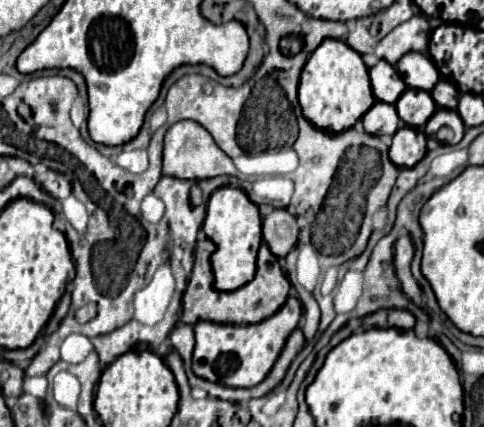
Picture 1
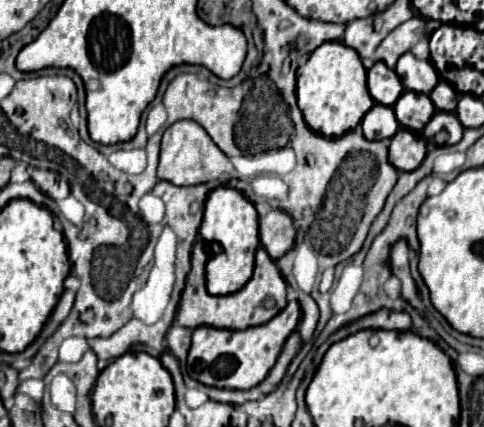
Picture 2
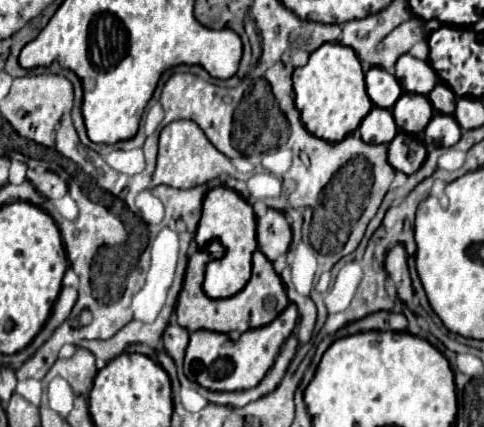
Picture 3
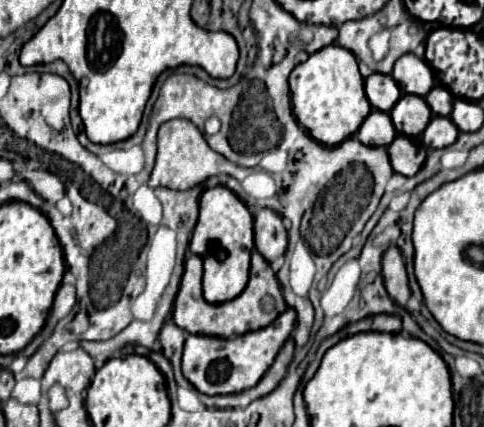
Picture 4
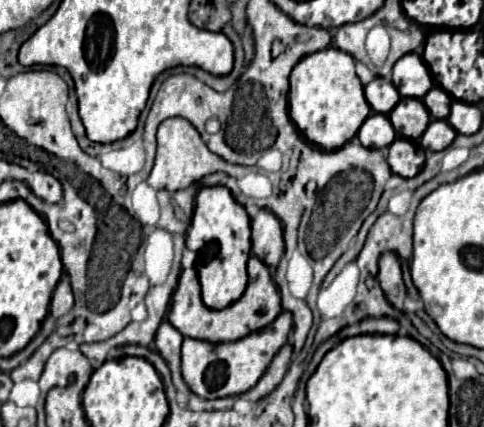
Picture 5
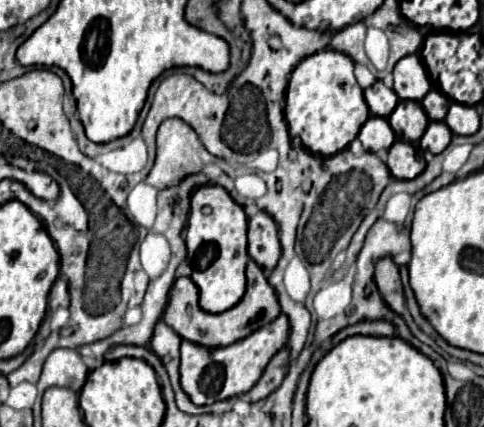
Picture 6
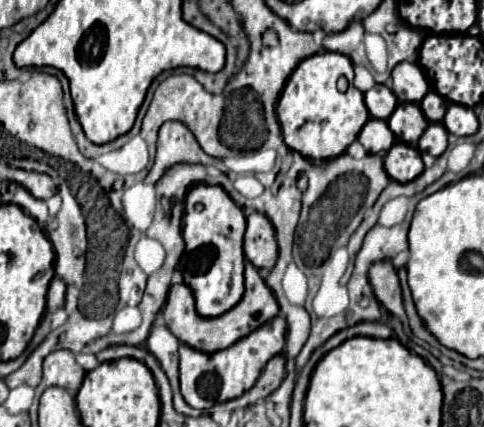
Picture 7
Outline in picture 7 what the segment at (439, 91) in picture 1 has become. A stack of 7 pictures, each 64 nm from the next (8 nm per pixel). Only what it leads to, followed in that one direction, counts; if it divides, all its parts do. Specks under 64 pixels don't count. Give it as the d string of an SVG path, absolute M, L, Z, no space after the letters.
M428 92L428 96L424 96L424 100L420 102L420 108L430 122L442 122L444 112L448 110L448 100L444 100L444 96L440 96L438 92Z

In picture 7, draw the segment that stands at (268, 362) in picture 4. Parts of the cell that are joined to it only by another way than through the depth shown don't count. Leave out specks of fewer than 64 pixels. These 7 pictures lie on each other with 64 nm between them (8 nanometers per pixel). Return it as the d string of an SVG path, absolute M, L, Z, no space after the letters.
M278 314L268 324L260 326L246 338L238 340L230 348L212 354L194 350L188 344L180 344L180 388L184 400L192 408L208 410L216 402L226 402L242 396L246 390L254 386L266 362L284 350L284 344L286 344L286 320L282 314Z

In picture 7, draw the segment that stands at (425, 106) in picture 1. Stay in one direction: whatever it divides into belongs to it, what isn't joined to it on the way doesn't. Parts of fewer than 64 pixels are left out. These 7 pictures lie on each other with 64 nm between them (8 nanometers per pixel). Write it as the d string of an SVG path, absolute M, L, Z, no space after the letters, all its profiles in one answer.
M402 102L396 106L392 116L388 118L388 126L394 132L398 142L416 146L418 138L422 136L424 128L428 126L428 120L424 120L424 112L420 112L418 104Z

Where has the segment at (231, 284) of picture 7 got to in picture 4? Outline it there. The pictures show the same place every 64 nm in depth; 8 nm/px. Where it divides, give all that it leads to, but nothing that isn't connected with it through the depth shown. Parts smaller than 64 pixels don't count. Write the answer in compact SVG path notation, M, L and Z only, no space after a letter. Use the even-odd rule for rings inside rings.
M216 186L204 190L200 198L200 218L194 228L190 250L204 260L204 298L212 304L234 300L248 284L250 272L250 252L254 248L254 218L248 206L226 186ZM216 250L226 250L226 258L216 258Z

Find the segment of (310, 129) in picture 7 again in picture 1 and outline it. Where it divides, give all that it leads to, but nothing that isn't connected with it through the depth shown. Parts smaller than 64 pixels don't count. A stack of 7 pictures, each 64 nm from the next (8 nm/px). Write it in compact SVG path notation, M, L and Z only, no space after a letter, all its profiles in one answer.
M336 38L324 40L310 56L300 76L298 96L304 116L316 128L326 132L342 132L354 126L356 120L360 120L368 112L368 108L372 108L372 104L376 102L376 98L372 96L368 68L362 62L362 56L354 48L350 48L344 40Z

